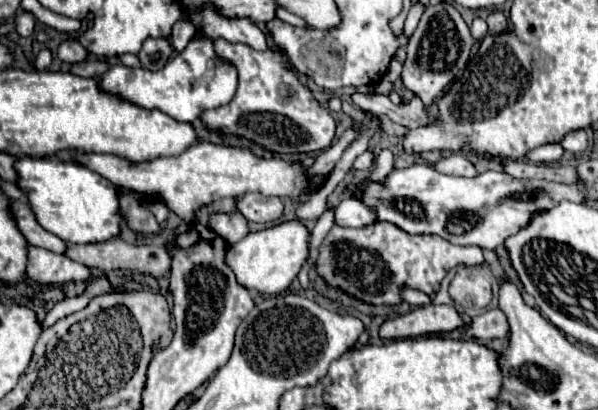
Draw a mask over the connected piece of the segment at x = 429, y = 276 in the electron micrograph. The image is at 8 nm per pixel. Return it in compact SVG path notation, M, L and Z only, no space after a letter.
M375 222L365 228L333 226L319 246L315 270L329 286L339 286L345 294L365 304L397 306L403 302L403 288L433 294L451 268L457 264L477 266L481 262L479 246L457 246L441 236L413 236L391 222Z

